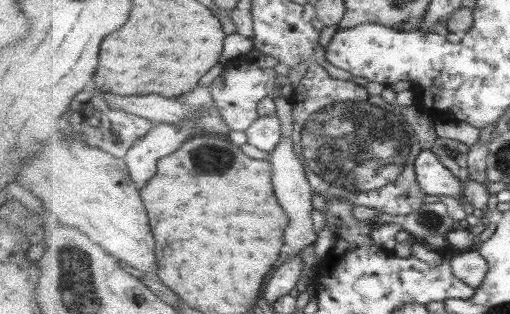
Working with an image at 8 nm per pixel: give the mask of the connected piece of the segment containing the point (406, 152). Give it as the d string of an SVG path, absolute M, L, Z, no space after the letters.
M317 63L309 65L306 75L299 82L299 85L293 88L293 92L287 98L287 101L292 107L292 119L295 119L293 121L294 128L291 138L293 139L295 151L298 153L300 160L304 160L307 177L312 190L314 190L314 194L321 195L326 203L336 198L338 200L346 200L354 204L354 206L372 207L381 213L385 213L388 219L393 216L405 216L417 212L425 205L424 199L426 199L427 194L422 191L417 181L416 167L414 165L424 148L421 146L415 127L406 119L400 106L397 106L395 103L390 104L380 96L370 95L366 86L357 85L354 81L333 79L324 70L324 67L321 67Z

